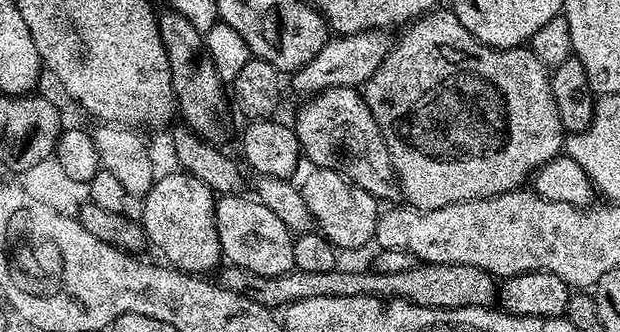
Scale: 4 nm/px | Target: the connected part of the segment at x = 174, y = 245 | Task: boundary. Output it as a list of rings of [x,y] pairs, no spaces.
[[[175,171],[167,177],[159,176],[142,202],[141,223],[146,230],[149,244],[155,245],[173,268],[184,273],[210,275],[224,261],[220,235],[216,231],[215,204],[214,190],[200,183],[200,179],[192,174]]]

